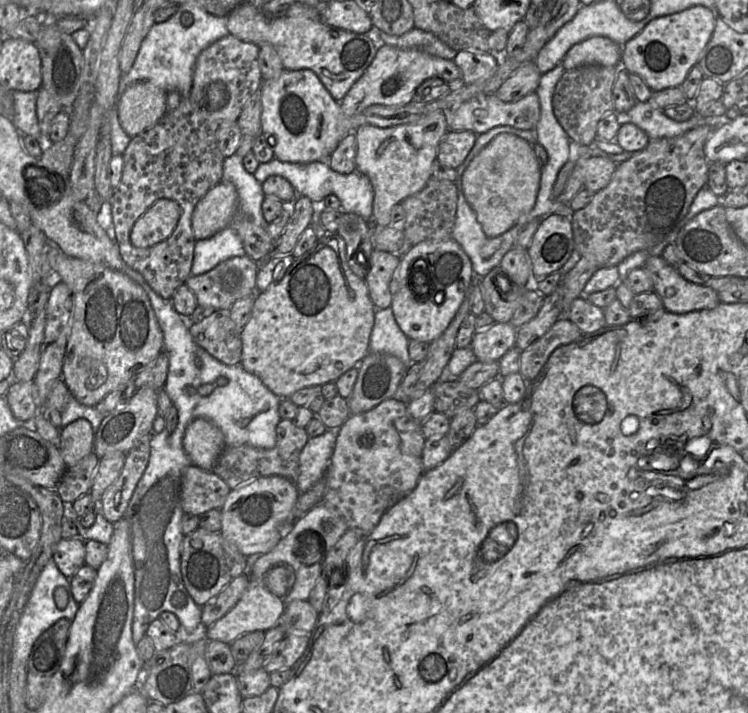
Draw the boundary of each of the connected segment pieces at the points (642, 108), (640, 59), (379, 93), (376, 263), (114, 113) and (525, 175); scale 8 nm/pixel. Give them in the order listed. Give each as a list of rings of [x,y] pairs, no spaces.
[[[638,101],[628,112],[616,114],[621,125],[627,122],[635,124],[646,132],[650,140],[676,137],[699,125],[718,128],[731,121],[725,115],[703,118],[694,114],[690,119],[678,122],[650,101]]]
[[[699,5],[653,19],[638,35],[622,46],[622,68],[628,73],[639,75],[652,91],[680,87],[692,67],[698,65],[700,56],[712,37],[717,17],[716,11]]]
[[[380,44],[371,64],[340,101],[340,107],[345,115],[352,116],[372,105],[407,105],[412,101],[416,88],[430,78],[457,85],[461,83],[461,71],[453,60],[433,56],[417,48],[402,49]]]
[[[377,249],[372,251],[370,269],[364,281],[376,309],[385,309],[391,306],[391,281],[400,263],[400,257],[396,253]]]
[[[194,3],[179,5],[177,12],[167,21],[153,24],[141,43],[131,69],[121,77],[115,107],[109,112],[112,155],[122,155],[131,140],[118,116],[118,100],[125,90],[137,82],[149,82],[166,92],[177,91],[182,98],[189,98],[197,57],[212,43],[228,34],[226,18],[214,16]]]
[[[513,134],[493,138],[471,161],[462,176],[464,196],[485,235],[497,237],[531,212],[540,187],[541,167],[532,145]]]

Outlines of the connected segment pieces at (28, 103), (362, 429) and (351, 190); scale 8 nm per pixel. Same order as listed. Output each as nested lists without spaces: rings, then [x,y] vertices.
[[[13,91],[13,116],[11,118],[20,133],[33,136],[39,142],[42,151],[52,142],[41,134],[36,115],[37,91]]]
[[[392,397],[373,409],[350,415],[339,428],[333,455],[325,474],[322,502],[334,508],[349,529],[367,536],[383,514],[409,494],[423,474],[425,437],[422,423],[414,420],[405,400]]]
[[[274,157],[270,162],[260,163],[254,176],[261,184],[270,176],[281,176],[294,187],[299,196],[309,198],[318,207],[321,207],[325,197],[335,195],[341,201],[342,212],[354,213],[365,220],[372,220],[373,188],[369,178],[358,171],[340,174],[332,170],[327,161],[299,164],[282,162]]]

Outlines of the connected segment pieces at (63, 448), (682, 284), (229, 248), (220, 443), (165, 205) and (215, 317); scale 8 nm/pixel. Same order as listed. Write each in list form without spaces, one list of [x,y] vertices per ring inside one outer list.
[[[84,418],[60,428],[59,449],[67,467],[76,465],[93,452],[94,434],[91,423]]]
[[[650,255],[643,269],[650,273],[654,292],[659,295],[668,312],[686,314],[713,309],[721,303],[717,291],[686,280],[661,256]]]
[[[227,227],[208,239],[196,241],[191,275],[204,274],[227,259],[245,255],[243,243],[236,230]]]
[[[196,418],[188,424],[182,444],[191,464],[206,471],[212,471],[226,447],[222,431],[205,418]]]
[[[157,200],[135,222],[130,233],[132,244],[146,248],[167,239],[177,226],[180,213],[180,206],[176,201]]]
[[[217,310],[198,322],[190,322],[194,342],[226,365],[240,364],[242,328],[231,319],[229,310]]]

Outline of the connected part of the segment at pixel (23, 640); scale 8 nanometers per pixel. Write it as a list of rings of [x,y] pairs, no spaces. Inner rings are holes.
[[[51,558],[42,569],[20,618],[12,647],[13,657],[27,662],[38,637],[60,619],[72,621],[79,605],[74,599],[70,579],[59,571],[55,561]],[[57,587],[64,587],[68,594],[68,603],[64,609],[59,609],[54,601],[54,591]]]

